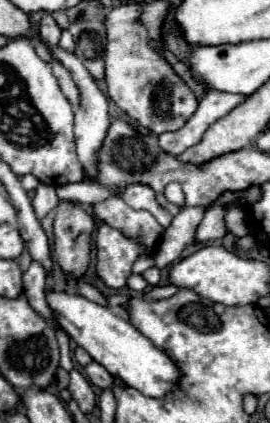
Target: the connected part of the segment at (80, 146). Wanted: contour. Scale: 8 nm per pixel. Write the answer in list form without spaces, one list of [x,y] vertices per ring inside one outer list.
[[[55,45],[55,47],[49,47],[49,53],[51,53],[51,59],[61,63],[73,77],[77,89],[79,89],[79,95],[81,95],[81,103],[79,107],[75,107],[75,143],[77,143],[77,155],[79,155],[79,163],[83,167],[83,175],[87,181],[97,181],[97,175],[99,175],[99,153],[101,153],[101,147],[103,147],[103,141],[107,137],[107,129],[111,125],[111,119],[109,119],[109,103],[107,103],[107,97],[101,93],[101,89],[97,87],[95,79],[91,77],[91,73],[83,67],[81,59],[75,55],[75,53],[69,53],[65,51],[63,47]]]

